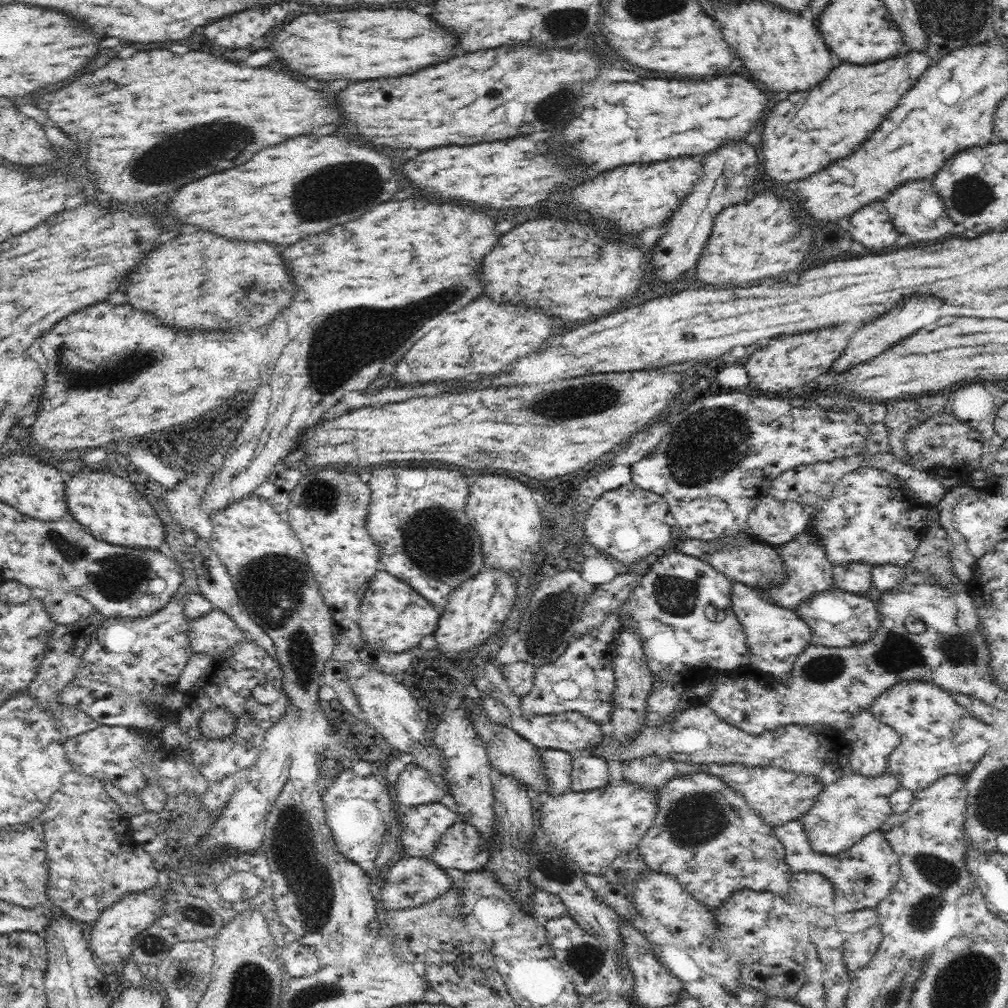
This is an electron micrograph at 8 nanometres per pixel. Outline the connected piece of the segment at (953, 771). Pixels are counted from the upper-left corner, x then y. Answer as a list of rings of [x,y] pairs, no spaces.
[[[904,680],[877,696],[870,710],[874,717],[892,727],[900,735],[900,744],[890,753],[887,771],[896,776],[901,787],[913,792],[924,790],[936,783],[936,780],[947,775],[966,776],[986,755],[986,750],[990,748],[988,743],[993,738],[988,724],[980,722],[979,718],[974,717],[960,704],[957,704],[951,692],[932,682]]]

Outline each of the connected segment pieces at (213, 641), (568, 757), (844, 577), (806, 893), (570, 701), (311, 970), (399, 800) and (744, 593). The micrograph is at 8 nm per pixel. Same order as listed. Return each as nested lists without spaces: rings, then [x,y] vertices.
[[[214,608],[208,614],[191,619],[188,634],[193,653],[206,654],[210,658],[248,639],[231,616]]]
[[[537,748],[539,750],[544,775],[550,783],[548,796],[556,796],[571,791],[573,754],[553,748]]]
[[[866,564],[833,565],[835,587],[849,593],[873,593],[871,570],[872,566]]]
[[[802,871],[792,873],[790,886],[801,900],[808,902],[817,909],[831,905],[834,897],[832,881],[819,872]]]
[[[617,612],[609,614],[599,627],[590,629],[584,636],[571,640],[566,651],[552,663],[536,667],[534,686],[531,691],[521,697],[520,711],[523,715],[562,714],[564,712],[580,712],[602,729],[608,729],[612,720],[612,693],[616,689],[616,676],[614,675],[614,659],[617,656],[617,640],[622,629]]]
[[[298,940],[282,946],[280,958],[287,978],[307,977],[313,975],[320,968],[312,949],[304,946]]]
[[[414,763],[405,767],[396,784],[396,806],[399,811],[418,805],[447,801],[448,791]]]
[[[732,581],[732,608],[736,613],[737,619],[742,623],[748,639],[748,649],[750,665],[752,668],[767,674],[769,678],[778,680],[788,680],[792,674],[792,668],[796,658],[813,643],[813,632],[804,619],[795,611],[776,604],[769,596],[765,596],[764,589],[748,586],[742,582]]]

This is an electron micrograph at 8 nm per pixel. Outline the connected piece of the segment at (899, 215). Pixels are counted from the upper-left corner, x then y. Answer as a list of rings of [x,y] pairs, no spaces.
[[[916,180],[916,182],[904,184],[893,194],[894,196],[891,195],[884,200],[885,207],[888,209],[888,216],[896,231],[904,238],[904,244],[908,244],[908,240],[930,242],[952,234],[954,222],[946,214],[944,201],[936,194],[930,180]]]

